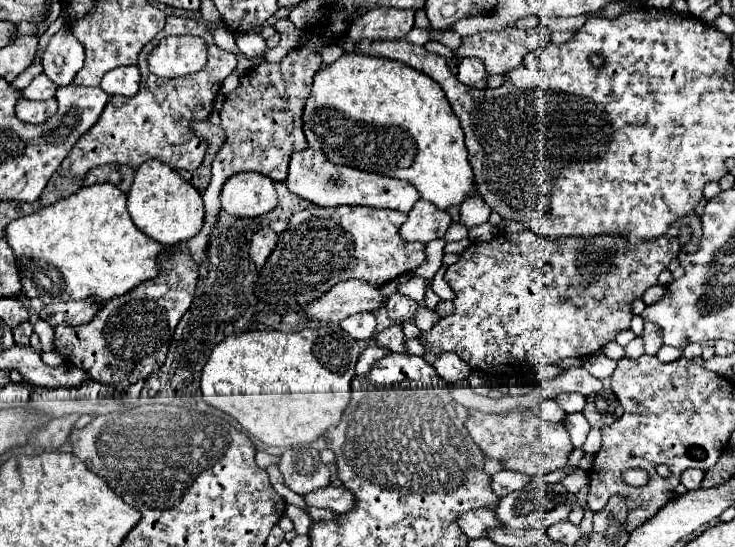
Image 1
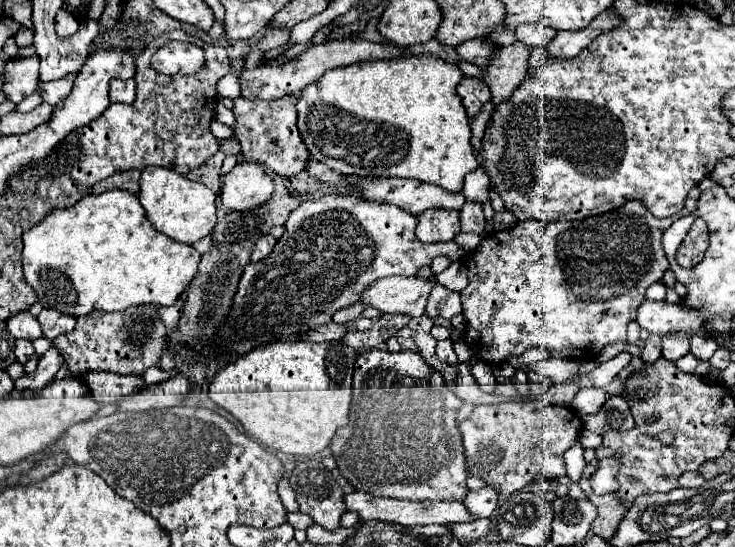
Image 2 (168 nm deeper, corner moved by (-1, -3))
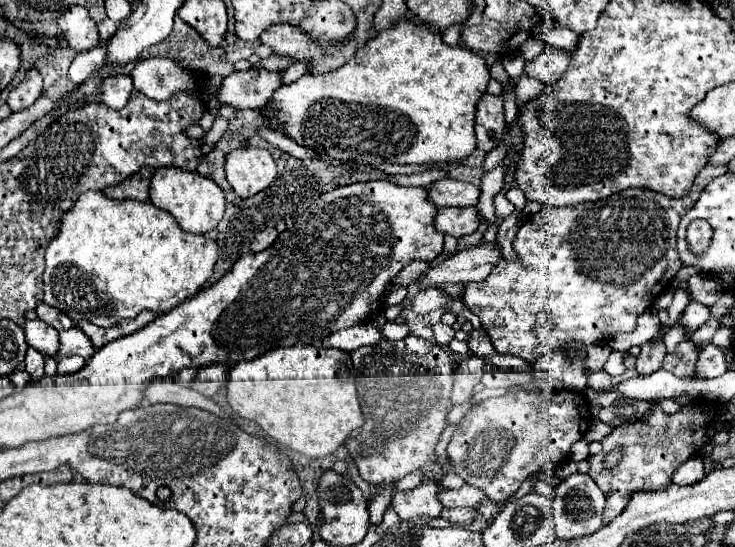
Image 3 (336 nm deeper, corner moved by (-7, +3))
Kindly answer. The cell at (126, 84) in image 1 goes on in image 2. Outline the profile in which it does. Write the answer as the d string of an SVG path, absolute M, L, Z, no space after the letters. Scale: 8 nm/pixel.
M112 79L110 81L110 101L112 103L132 103L136 97L134 79Z

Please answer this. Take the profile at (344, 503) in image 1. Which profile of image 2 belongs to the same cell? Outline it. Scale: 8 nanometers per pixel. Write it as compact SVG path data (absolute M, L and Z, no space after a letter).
M352 491L344 495L346 511L356 511L360 515L360 521L370 521L370 519L382 519L382 521L392 521L400 525L428 525L428 523L438 523L438 525L450 525L450 523L470 523L476 521L478 517L472 515L460 501L398 501L398 499L386 499L386 497L374 497L364 491Z

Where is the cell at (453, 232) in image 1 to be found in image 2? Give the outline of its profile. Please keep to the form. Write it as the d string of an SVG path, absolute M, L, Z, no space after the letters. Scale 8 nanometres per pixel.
M464 203L464 207L460 209L460 223L462 223L462 231L472 231L472 233L480 233L484 235L484 213L482 213L482 205L480 203Z

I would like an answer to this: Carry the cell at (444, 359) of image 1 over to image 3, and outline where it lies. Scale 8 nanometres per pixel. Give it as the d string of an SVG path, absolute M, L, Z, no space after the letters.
M436 323L432 327L432 331L434 331L434 339L440 347L446 347L450 343L450 339L454 337L454 329L450 325L444 325L444 323Z

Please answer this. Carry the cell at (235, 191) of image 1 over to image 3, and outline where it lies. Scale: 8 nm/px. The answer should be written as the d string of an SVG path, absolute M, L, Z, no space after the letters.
M240 147L226 155L226 177L232 191L246 199L266 189L276 177L276 163L268 149Z

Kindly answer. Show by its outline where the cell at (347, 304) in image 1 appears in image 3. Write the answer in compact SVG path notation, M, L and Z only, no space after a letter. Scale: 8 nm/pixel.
M498 243L472 245L454 255L446 257L440 265L432 267L426 277L422 277L424 287L436 287L440 283L480 283L484 281L496 261L502 259L502 247Z

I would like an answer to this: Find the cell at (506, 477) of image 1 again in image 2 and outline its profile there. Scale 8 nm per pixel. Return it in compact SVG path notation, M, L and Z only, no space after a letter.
M488 485L476 491L470 491L468 497L464 499L464 505L468 507L470 513L478 515L478 517L490 517L498 505L498 497L500 493L496 493L494 489L490 489Z

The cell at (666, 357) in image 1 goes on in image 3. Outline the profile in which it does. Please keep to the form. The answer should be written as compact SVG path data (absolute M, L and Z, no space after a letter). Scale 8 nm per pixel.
M692 301L684 313L680 315L680 321L686 325L686 339L690 339L690 335L704 323L708 321L708 315L710 315L710 309L698 301Z

